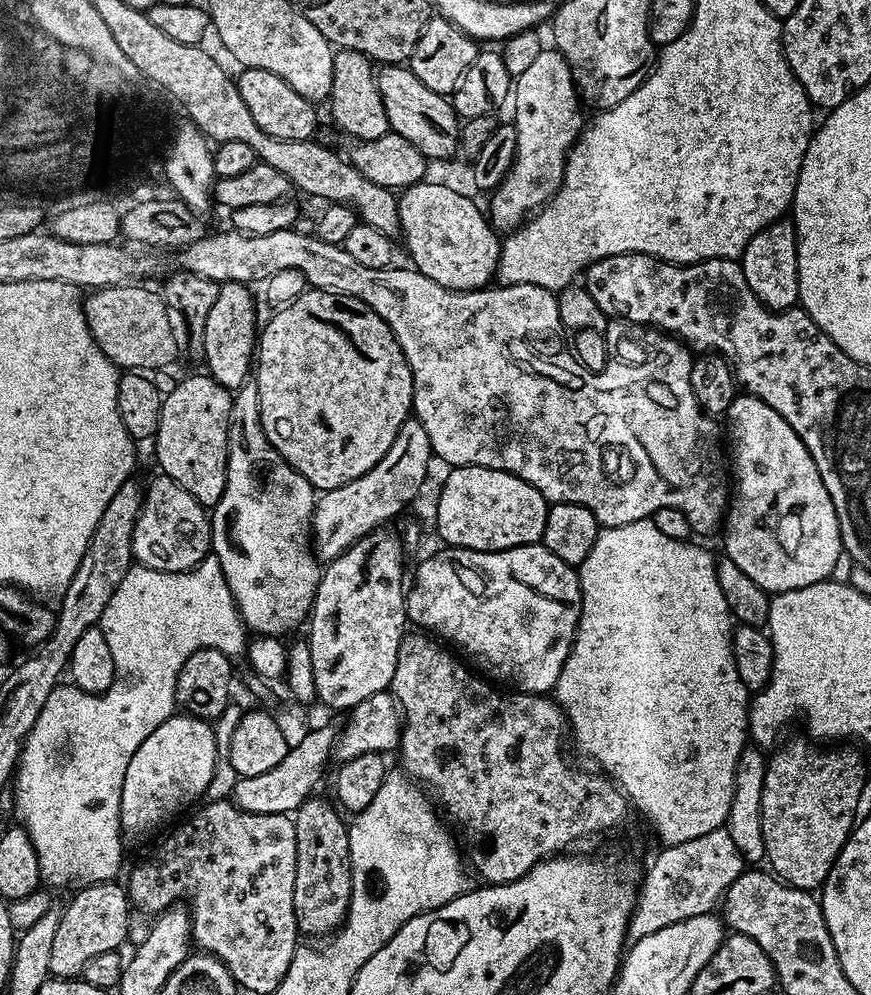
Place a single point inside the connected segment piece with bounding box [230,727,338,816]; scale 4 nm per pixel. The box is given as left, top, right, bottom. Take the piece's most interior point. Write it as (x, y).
(282, 789)

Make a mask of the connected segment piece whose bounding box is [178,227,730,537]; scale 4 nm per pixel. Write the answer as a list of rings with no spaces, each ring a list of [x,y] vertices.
[[[293,227],[274,230],[274,234],[254,234],[248,236],[244,232],[227,230],[206,234],[198,242],[179,249],[179,267],[185,272],[202,274],[202,278],[210,278],[217,282],[231,282],[233,284],[255,285],[255,280],[267,282],[278,270],[302,270],[313,289],[334,294],[346,294],[366,302],[390,326],[402,354],[412,371],[412,412],[415,419],[426,426],[426,434],[430,438],[433,457],[437,461],[445,460],[452,468],[462,466],[486,466],[494,470],[502,470],[530,482],[552,504],[576,503],[593,512],[594,518],[600,526],[605,528],[626,526],[627,523],[638,522],[651,518],[658,510],[663,508],[677,508],[690,518],[690,526],[698,537],[712,536],[721,531],[725,515],[730,503],[730,472],[726,467],[726,448],[722,443],[722,428],[707,412],[700,409],[694,390],[690,386],[690,370],[694,359],[693,353],[687,344],[675,336],[661,332],[659,328],[640,326],[635,329],[633,336],[624,336],[614,344],[614,355],[605,363],[601,372],[589,372],[579,359],[570,351],[570,344],[560,337],[561,329],[558,327],[557,297],[548,289],[533,284],[500,284],[477,288],[475,292],[455,292],[446,286],[438,286],[426,274],[416,271],[411,266],[396,268],[375,268],[362,266],[351,254],[338,244],[322,242],[316,235],[307,236],[298,234]]]

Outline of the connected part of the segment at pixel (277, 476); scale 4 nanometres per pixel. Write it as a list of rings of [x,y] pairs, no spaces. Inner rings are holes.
[[[245,382],[241,388],[235,389],[232,398],[231,424],[228,425],[228,477],[226,478],[226,490],[222,494],[222,498],[210,512],[212,521],[212,547],[210,552],[216,555],[221,563],[222,574],[225,575],[225,580],[229,584],[230,591],[232,591],[236,608],[240,613],[240,619],[242,619],[243,625],[249,633],[257,636],[278,636],[284,638],[287,637],[287,632],[294,631],[303,620],[305,623],[309,619],[312,604],[316,601],[316,591],[320,586],[322,575],[322,564],[314,551],[314,545],[310,539],[312,515],[316,510],[317,499],[317,489],[313,488],[310,482],[306,482],[306,478],[302,478],[302,474],[298,474],[296,468],[290,467],[282,458],[282,454],[278,454],[278,450],[274,450],[274,446],[268,441],[268,436],[260,425],[258,386],[254,382]]]

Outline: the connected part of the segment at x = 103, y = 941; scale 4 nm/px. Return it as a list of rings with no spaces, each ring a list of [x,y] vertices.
[[[116,880],[85,884],[81,892],[60,912],[58,930],[54,934],[54,950],[50,953],[52,976],[79,977],[90,958],[119,949],[128,936],[128,889]]]

